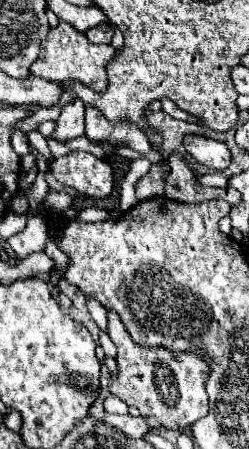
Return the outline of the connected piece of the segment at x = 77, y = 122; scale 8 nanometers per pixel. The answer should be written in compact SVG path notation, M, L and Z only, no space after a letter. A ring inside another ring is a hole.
M78 99L62 107L62 113L56 119L56 129L52 131L50 139L66 143L80 135L84 135L84 103Z

